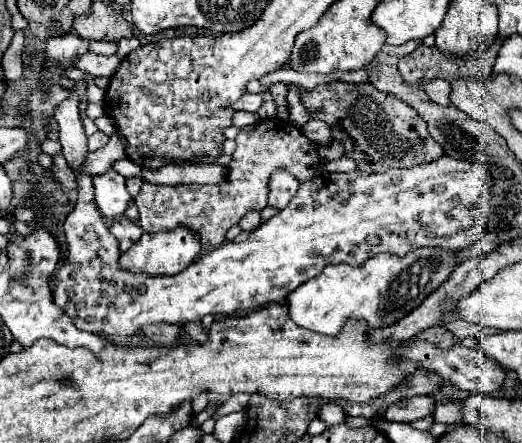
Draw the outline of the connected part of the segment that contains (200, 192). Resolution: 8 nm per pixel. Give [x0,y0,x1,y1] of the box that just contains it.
[136,119,344,249]

